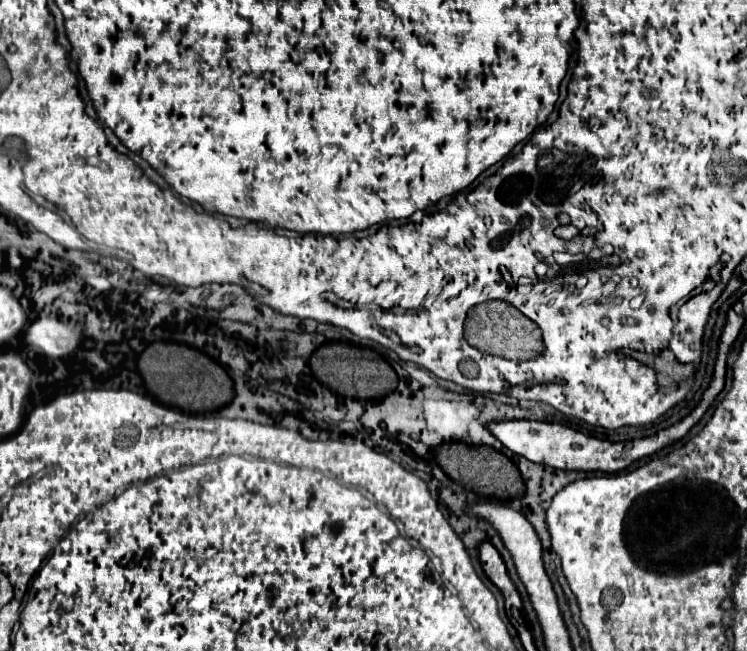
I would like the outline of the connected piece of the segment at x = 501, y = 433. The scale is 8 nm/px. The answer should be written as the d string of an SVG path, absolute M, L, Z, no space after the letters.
M718 350L718 360L716 360L716 366L714 366L714 378L710 382L710 388L704 392L700 404L696 406L696 410L684 418L682 422L666 428L666 430L660 430L658 434L654 436L648 436L648 438L640 438L640 440L634 440L632 442L632 448L624 452L624 444L618 442L618 444L612 444L612 442L604 442L604 440L598 440L598 438L590 438L578 430L572 430L572 428L566 428L562 424L554 424L554 422L532 422L532 420L508 420L508 422L494 422L490 424L490 432L506 446L510 448L514 454L520 454L532 462L538 462L538 464L546 464L546 466L552 466L552 468L558 468L558 470L576 470L576 472L608 472L608 474L614 474L614 472L620 472L624 468L628 468L632 462L644 458L644 456L652 456L656 454L658 450L662 450L664 446L670 446L678 440L682 440L698 422L700 418L706 414L706 410L710 408L710 404L714 402L714 398L724 390L724 380L726 380L726 360L728 360L728 354L730 350Z

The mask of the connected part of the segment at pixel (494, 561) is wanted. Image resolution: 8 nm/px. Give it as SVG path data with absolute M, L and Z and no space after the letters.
M492 542L480 544L480 560L482 560L482 568L484 568L486 576L488 576L506 596L510 594L510 604L506 604L506 608L508 608L508 610L518 610L518 612L522 612L524 606L522 606L520 592L516 590L514 582L510 580L508 570L506 570L506 564L504 564L500 552L492 546Z

